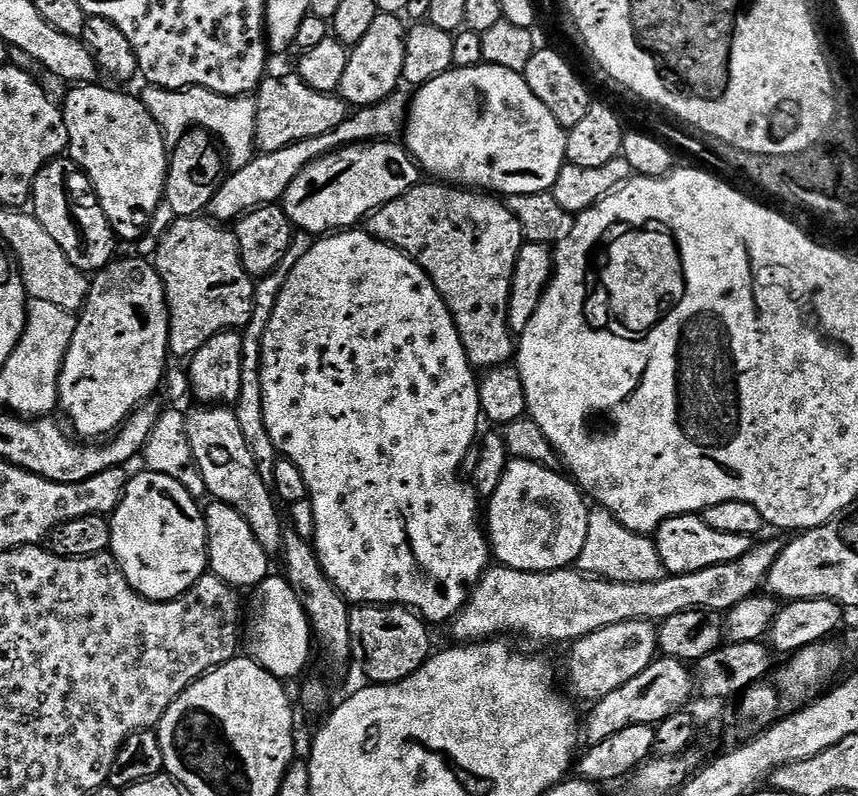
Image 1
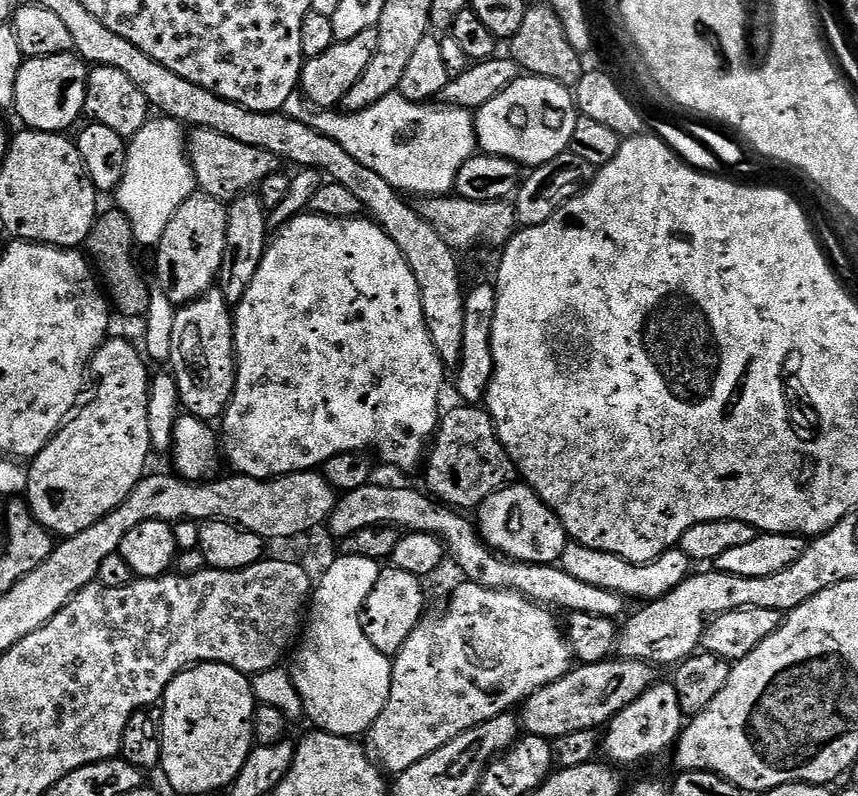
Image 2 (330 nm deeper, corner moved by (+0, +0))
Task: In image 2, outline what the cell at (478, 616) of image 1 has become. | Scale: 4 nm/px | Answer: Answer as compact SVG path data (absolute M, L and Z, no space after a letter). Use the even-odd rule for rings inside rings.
M460 582L460 585L452 592L452 597L448 600L448 605L444 608L444 613L437 618L433 624L421 622L418 627L406 638L402 650L398 650L392 660L392 685L390 686L390 698L378 714L376 721L366 733L366 744L370 749L371 755L378 761L381 769L388 774L399 774L410 770L414 762L422 762L426 754L434 754L446 742L458 738L460 732L470 730L482 722L490 722L490 718L501 716L502 713L515 709L521 702L535 694L539 688L545 688L550 682L562 678L573 667L574 657L572 649L568 647L566 632L563 627L556 625L556 620L551 611L542 604L535 604L533 600L528 600L517 592L507 592L506 590L486 590L486 586L478 586L467 582Z

